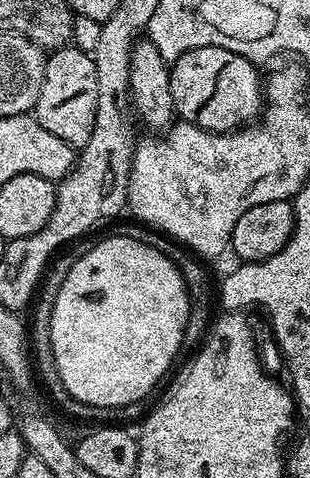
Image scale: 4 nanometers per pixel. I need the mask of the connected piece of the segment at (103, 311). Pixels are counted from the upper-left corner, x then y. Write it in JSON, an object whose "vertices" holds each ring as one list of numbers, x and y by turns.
{"vertices":[[107,234,104,240,99,240,87,253,79,254,73,262,72,269,65,276,65,280,60,286,56,302,53,304,53,314,51,322,53,359,56,362,57,371,65,384,66,390,77,402,106,408,108,410,118,410,127,404,138,404,146,401,147,395,159,384,159,379,170,373,171,364,176,356,180,355,183,348,183,331,189,318,191,309,191,298,187,294,187,283,183,280,183,274,176,266,174,259,161,249,155,249,137,238,117,237]]}

